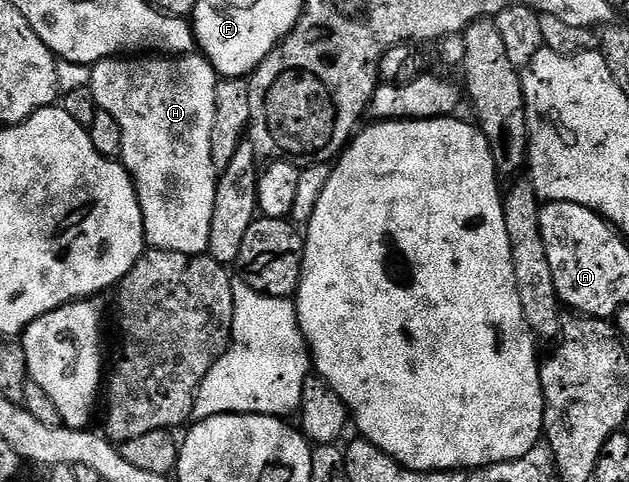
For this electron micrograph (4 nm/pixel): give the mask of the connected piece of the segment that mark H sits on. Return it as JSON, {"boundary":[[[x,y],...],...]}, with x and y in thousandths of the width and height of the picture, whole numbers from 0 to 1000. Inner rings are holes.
{"boundary":[[[186,114],[146,137],[149,205],[156,205],[156,222],[181,239],[188,263],[194,263],[189,332],[216,378],[229,454],[229,496],[240,515],[310,533],[331,523],[347,373],[334,305],[345,166],[342,139],[321,114],[210,114],[202,122]]]}

